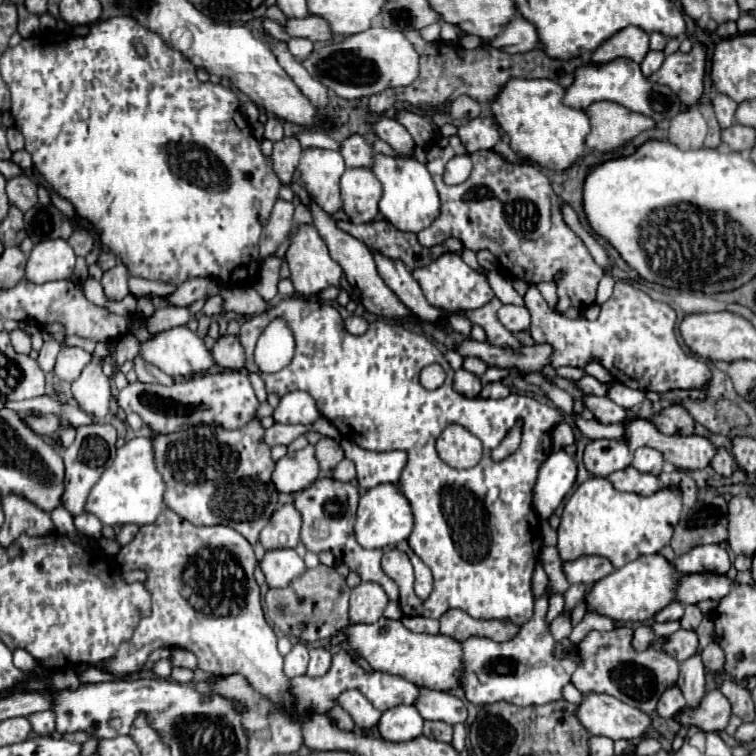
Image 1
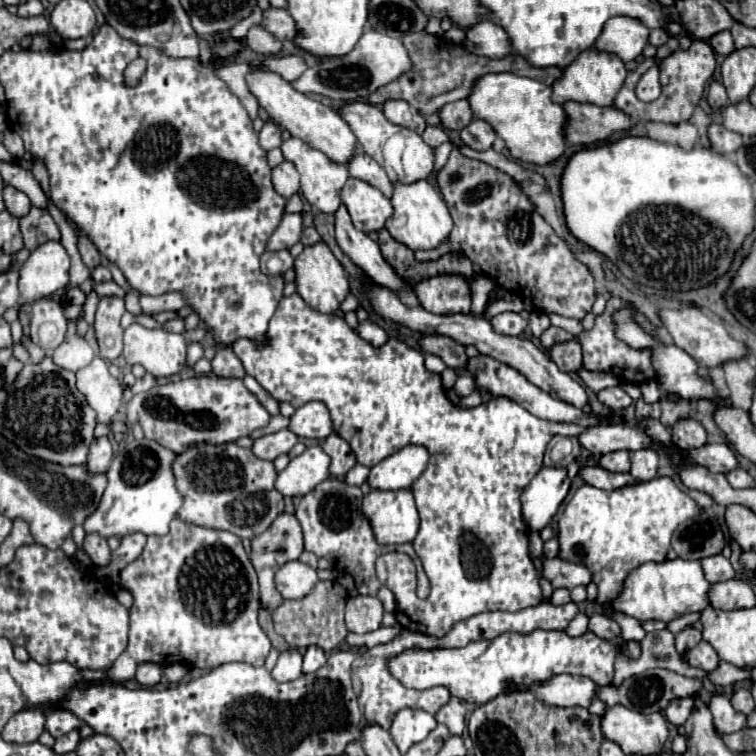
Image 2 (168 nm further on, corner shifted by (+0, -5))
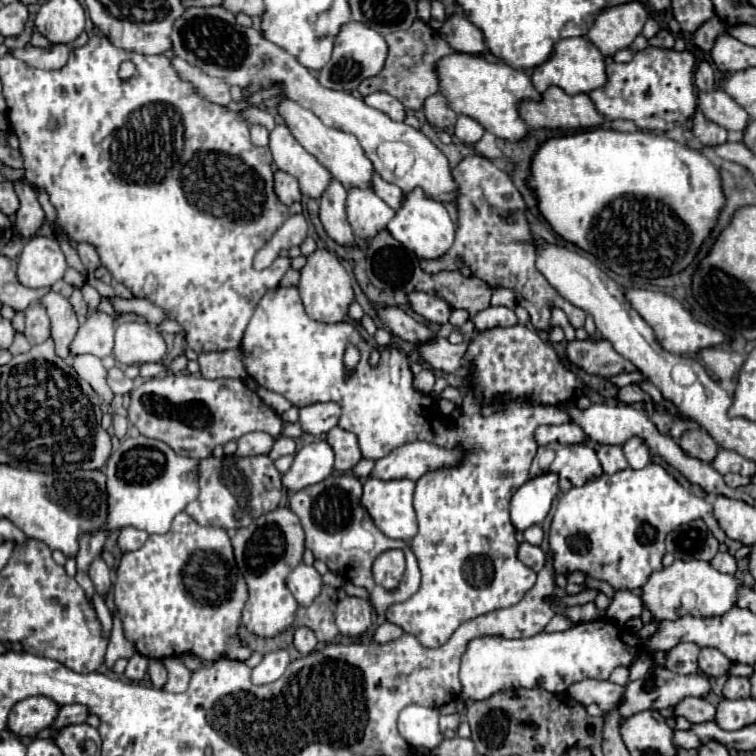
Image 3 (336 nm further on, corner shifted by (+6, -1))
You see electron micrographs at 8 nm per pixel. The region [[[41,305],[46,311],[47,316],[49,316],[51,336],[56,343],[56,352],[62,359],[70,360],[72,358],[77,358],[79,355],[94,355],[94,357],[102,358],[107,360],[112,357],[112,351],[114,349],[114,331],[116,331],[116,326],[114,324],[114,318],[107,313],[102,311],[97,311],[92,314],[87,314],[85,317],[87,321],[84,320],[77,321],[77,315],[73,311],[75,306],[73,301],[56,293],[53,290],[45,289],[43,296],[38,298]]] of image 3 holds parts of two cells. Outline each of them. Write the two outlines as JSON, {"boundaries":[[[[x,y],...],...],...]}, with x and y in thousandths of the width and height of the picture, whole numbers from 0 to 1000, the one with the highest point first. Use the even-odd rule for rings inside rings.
{"boundaries":[[[[60,382],[50,398],[65,418],[67,444],[74,454],[75,468],[82,475],[91,476],[91,455],[107,429],[106,422],[102,425],[102,417],[94,406],[94,403],[99,405],[97,398],[66,382]]],[[[128,411],[112,417],[115,425],[107,425],[102,442],[91,455],[91,476],[104,470],[124,470],[142,476],[151,462],[151,421],[142,414]]]]}

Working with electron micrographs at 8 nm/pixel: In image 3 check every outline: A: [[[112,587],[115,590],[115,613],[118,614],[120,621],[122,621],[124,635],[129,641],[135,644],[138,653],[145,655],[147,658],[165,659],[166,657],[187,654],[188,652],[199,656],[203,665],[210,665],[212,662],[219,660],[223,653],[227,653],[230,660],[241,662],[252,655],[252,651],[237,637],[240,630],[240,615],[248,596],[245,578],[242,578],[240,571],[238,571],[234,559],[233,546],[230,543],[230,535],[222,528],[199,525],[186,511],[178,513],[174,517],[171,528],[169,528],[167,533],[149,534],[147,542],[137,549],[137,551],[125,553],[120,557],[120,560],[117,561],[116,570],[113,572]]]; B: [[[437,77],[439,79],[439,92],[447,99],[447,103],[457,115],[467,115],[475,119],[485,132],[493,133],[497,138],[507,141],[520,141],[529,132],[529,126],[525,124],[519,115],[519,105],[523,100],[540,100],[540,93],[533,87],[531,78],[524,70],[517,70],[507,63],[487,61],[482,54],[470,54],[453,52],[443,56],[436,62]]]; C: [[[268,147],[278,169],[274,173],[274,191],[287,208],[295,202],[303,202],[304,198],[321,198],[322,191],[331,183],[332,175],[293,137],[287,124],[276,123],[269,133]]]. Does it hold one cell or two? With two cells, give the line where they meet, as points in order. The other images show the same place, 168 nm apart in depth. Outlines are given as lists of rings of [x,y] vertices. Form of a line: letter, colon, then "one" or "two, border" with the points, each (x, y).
A: one
B: one
C: two, border (278, 170), (288, 172), (296, 178), (303, 198)

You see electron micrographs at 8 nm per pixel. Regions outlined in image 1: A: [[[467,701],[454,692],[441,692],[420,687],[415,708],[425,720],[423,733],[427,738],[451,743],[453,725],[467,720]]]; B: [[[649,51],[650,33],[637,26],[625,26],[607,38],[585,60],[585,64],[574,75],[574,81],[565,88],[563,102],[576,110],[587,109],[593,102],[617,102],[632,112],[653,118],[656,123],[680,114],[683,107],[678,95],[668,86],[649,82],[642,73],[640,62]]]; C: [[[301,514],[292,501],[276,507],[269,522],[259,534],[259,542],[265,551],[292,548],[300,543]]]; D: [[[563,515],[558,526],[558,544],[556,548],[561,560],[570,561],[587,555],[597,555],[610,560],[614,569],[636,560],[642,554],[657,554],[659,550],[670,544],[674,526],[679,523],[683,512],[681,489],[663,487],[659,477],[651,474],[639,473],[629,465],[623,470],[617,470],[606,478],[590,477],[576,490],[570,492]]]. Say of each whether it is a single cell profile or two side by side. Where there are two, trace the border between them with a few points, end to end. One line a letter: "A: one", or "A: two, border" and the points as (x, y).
A: two, border (425, 721), (427, 719), (439, 720), (452, 726)
B: two, border (587, 59), (596, 64), (601, 64), (615, 57), (628, 57), (639, 63)
C: one
D: two, border (606, 478), (616, 489), (641, 495), (648, 495), (662, 487)

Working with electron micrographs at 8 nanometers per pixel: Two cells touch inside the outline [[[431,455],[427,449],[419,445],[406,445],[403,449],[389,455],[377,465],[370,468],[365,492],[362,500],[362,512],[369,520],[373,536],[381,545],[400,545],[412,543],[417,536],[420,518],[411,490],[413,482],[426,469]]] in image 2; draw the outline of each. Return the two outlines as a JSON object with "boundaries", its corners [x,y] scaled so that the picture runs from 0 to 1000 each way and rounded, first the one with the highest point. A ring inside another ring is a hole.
{"boundaries":[[[[537,589],[489,619],[484,644],[488,648],[544,647],[563,620],[570,602],[554,589]]],[[[544,647],[488,648],[483,651],[478,669],[480,681],[488,688],[493,709],[504,721],[529,721],[545,718],[552,709],[556,685]]]]}

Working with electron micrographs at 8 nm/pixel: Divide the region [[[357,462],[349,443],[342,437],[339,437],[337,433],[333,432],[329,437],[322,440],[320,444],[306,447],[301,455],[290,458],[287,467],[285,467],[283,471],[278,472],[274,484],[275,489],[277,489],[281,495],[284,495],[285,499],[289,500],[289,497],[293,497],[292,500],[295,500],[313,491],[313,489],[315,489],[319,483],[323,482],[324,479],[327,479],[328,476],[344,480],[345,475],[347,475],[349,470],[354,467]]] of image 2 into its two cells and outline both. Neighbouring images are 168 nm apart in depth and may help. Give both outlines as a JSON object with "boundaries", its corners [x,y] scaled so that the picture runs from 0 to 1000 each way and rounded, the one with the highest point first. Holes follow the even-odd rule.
{"boundaries":[[[[440,571],[425,583],[423,590],[437,604],[437,630],[455,635],[456,628],[474,611],[462,586]]],[[[423,587],[405,591],[398,602],[384,606],[380,618],[368,624],[364,647],[380,661],[401,657],[437,630],[435,615],[437,604]]]]}

